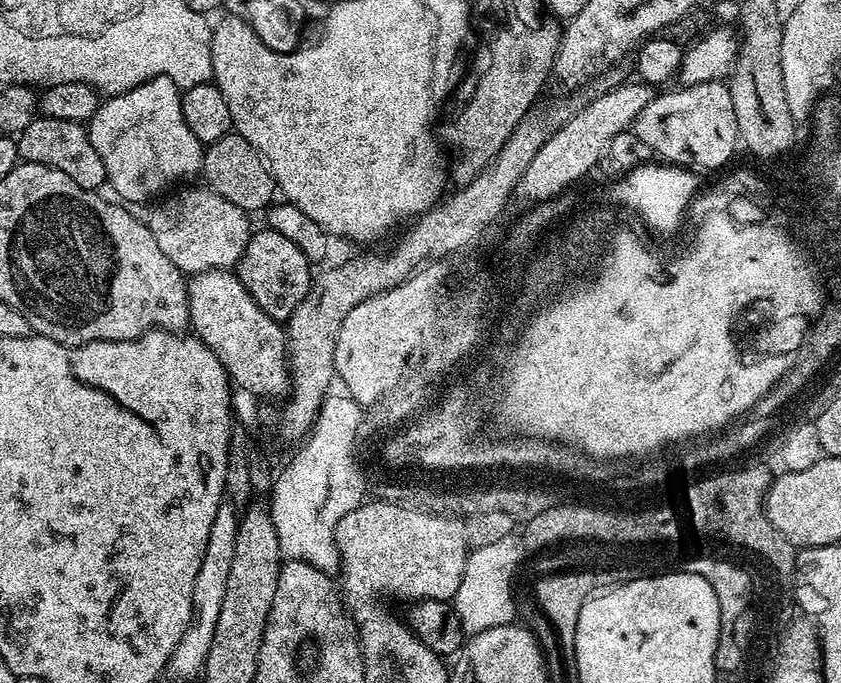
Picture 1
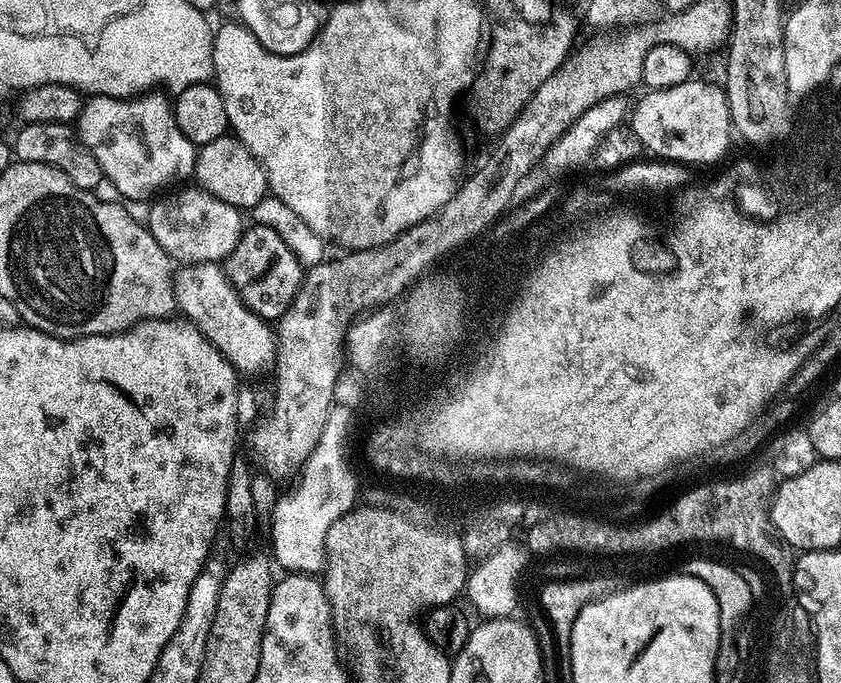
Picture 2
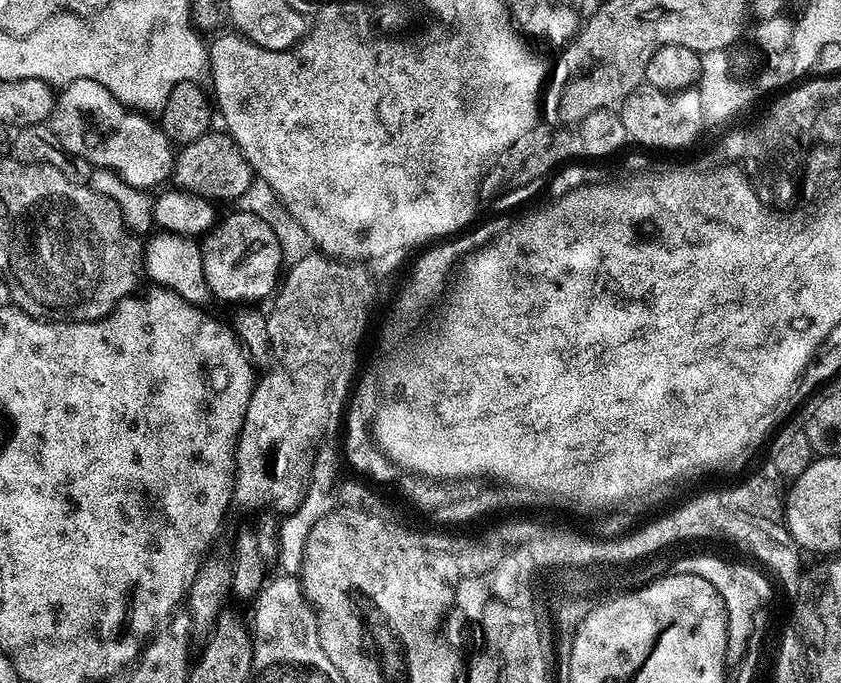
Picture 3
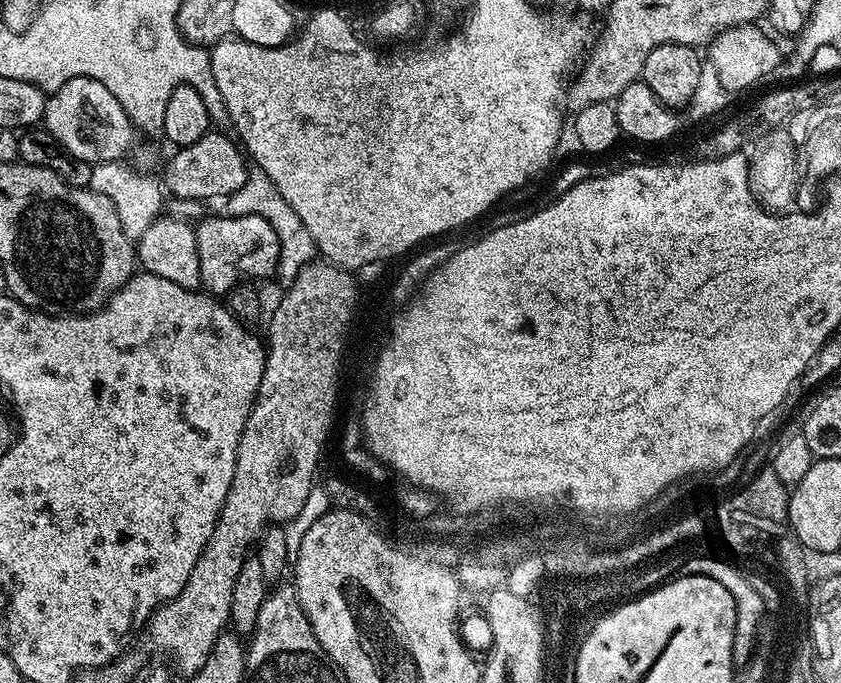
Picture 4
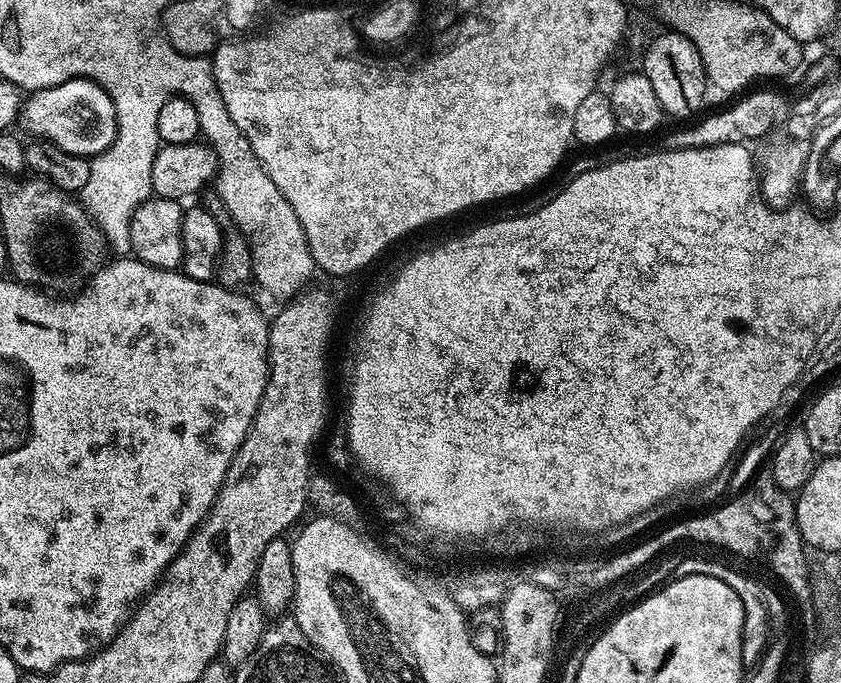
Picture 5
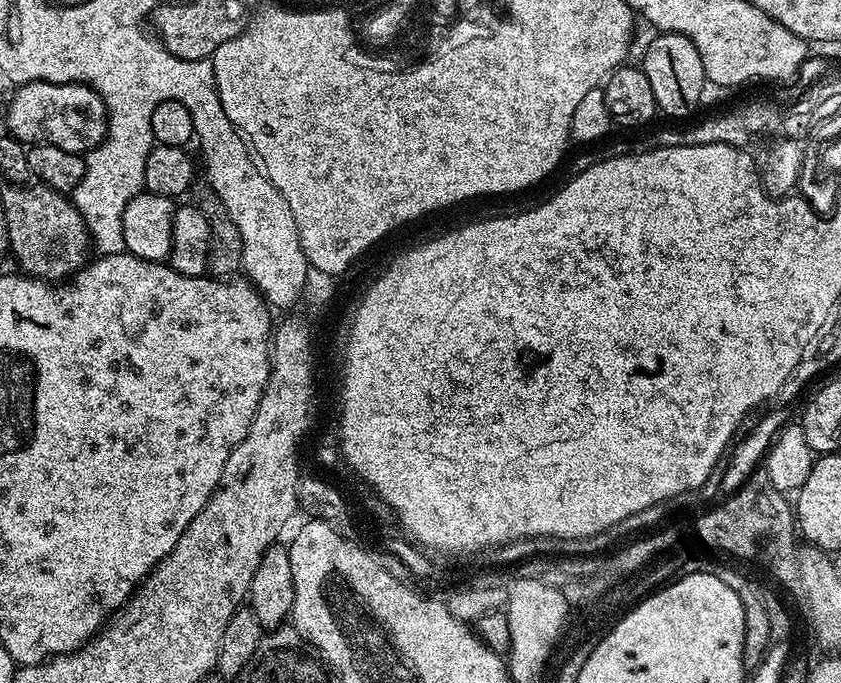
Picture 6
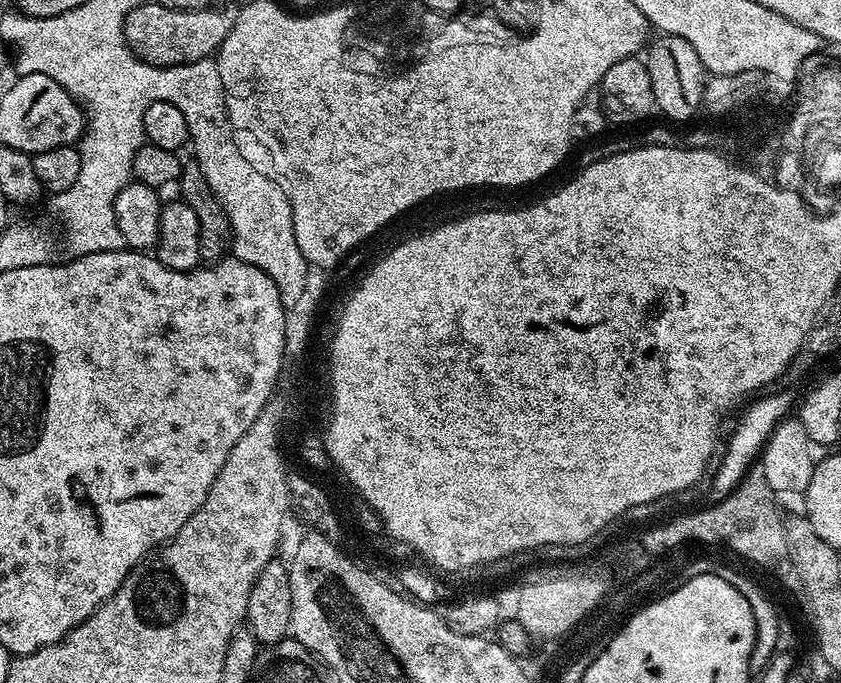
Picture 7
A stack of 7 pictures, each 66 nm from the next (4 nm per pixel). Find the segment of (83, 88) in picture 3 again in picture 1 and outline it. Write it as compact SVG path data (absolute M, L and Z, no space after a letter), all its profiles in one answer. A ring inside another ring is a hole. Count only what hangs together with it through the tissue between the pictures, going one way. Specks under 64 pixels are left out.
M155 76L153 80L146 80L129 92L109 95L96 109L91 120L87 121L90 142L94 150L98 150L98 158L102 158L102 166L106 166L107 183L118 190L121 201L144 204L151 196L159 197L165 190L171 189L171 184L176 179L184 180L201 171L204 148L200 140L190 134L186 118L182 118L181 95L181 89L177 88L173 80L165 76Z

